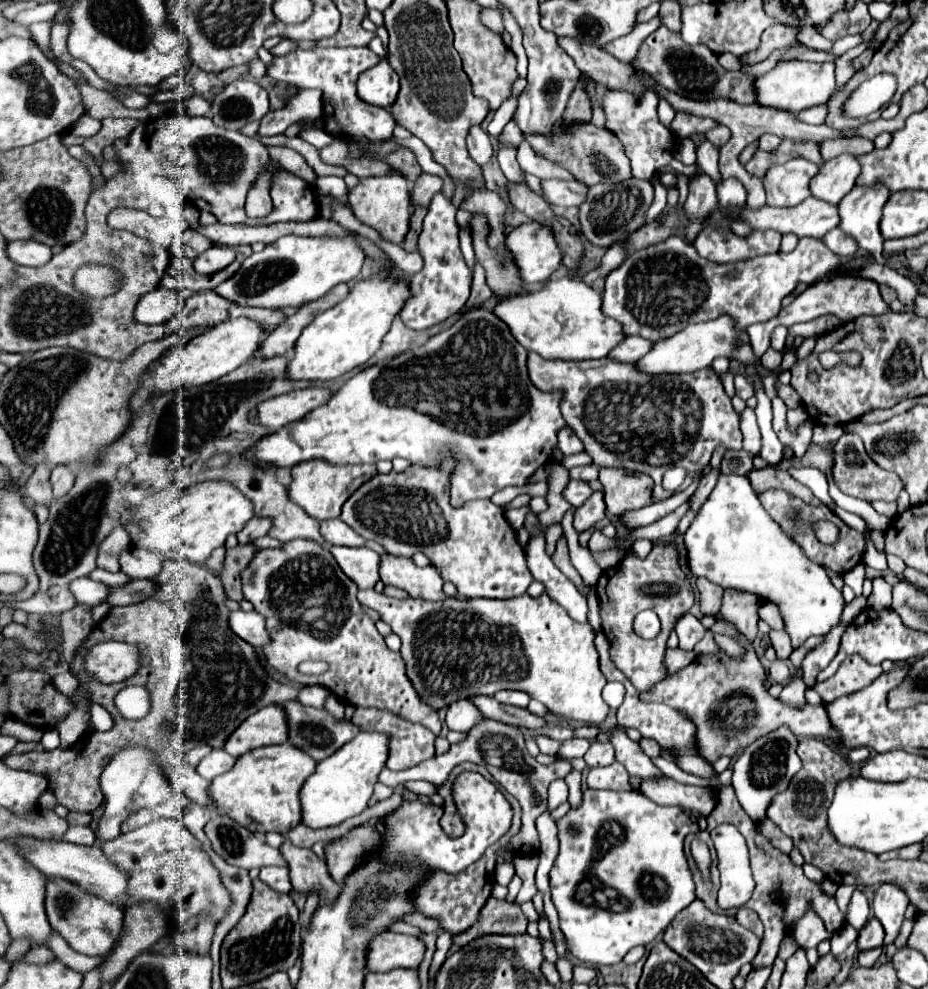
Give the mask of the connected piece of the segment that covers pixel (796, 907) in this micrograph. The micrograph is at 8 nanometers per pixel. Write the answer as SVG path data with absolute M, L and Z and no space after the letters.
M720 786L716 790L716 806L714 810L708 814L706 818L708 822L708 828L706 832L710 832L712 828L716 828L720 822L730 822L734 824L740 834L746 838L746 844L750 848L750 860L752 860L752 872L754 872L754 880L756 880L756 894L750 898L748 906L756 912L766 912L766 914L760 914L762 922L766 924L766 934L764 934L764 946L760 946L760 952L758 956L752 960L752 966L754 968L760 968L760 966L772 966L776 956L778 956L778 950L780 950L780 942L782 938L788 934L790 926L802 916L802 912L808 908L808 906L814 906L814 910L820 914L820 918L826 922L826 928L830 932L836 932L844 926L844 916L842 912L838 910L836 906L836 900L834 896L828 896L820 884L808 880L802 872L802 866L796 866L788 854L780 852L778 848L774 848L764 836L762 832L758 830L756 822L742 810L736 794L734 794L734 788L732 786Z

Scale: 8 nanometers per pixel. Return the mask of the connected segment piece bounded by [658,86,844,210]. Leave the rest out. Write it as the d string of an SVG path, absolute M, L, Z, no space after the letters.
M658 86L658 96L660 98L666 98L674 110L682 110L682 112L688 112L688 114L696 114L696 116L708 116L720 124L726 124L730 130L732 130L732 138L720 148L720 174L722 178L738 178L746 190L748 190L748 208L750 210L758 210L766 204L766 196L764 196L764 186L762 186L762 180L760 178L754 178L752 174L748 174L744 170L744 166L738 162L738 156L740 152L750 144L754 142L758 136L770 132L770 134L776 134L780 136L782 140L800 140L800 142L824 142L824 140L832 140L832 138L844 138L844 132L840 130L834 130L830 126L812 126L812 124L804 124L802 120L796 118L796 114L792 112L786 112L786 110L778 110L778 108L770 108L770 106L762 106L762 104L750 104L750 106L742 106L742 104L734 104L732 100L690 100L690 98L684 98L684 96L678 96L676 92L670 92L662 86Z

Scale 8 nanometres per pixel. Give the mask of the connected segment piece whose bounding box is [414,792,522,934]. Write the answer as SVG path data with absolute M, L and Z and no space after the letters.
M505 792L504 795L508 802L510 802L512 810L514 810L514 816L512 816L510 830L496 842L496 846L490 846L480 860L476 860L468 870L460 872L458 876L444 876L442 872L434 872L434 876L428 876L420 884L420 888L416 890L416 900L414 900L416 910L422 912L422 914L426 914L426 916L438 918L442 930L448 930L452 934L460 934L466 928L470 928L470 924L474 924L474 920L478 920L478 912L482 910L482 906L486 904L486 900L490 896L490 890L486 892L486 886L494 884L494 866L496 866L494 852L498 848L506 846L508 840L510 840L510 836L514 836L514 832L518 832L518 828L520 828L520 814L522 814L520 808L518 808L518 802L512 798L512 795Z

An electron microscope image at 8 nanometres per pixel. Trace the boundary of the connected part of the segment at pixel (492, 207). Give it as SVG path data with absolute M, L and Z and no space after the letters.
M482 190L482 192L474 192L460 208L468 210L468 212L482 212L488 216L492 232L490 232L490 246L496 248L502 244L504 240L504 212L506 212L506 202L498 196L498 192L490 192L490 190Z

